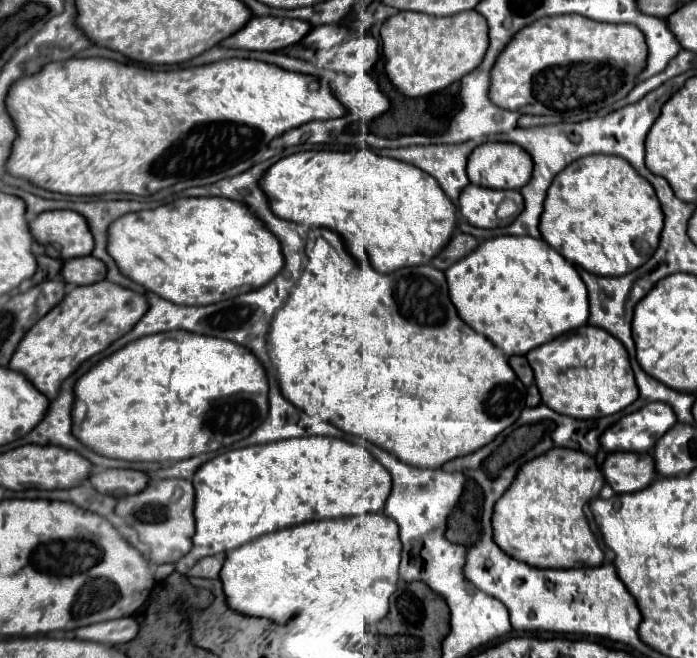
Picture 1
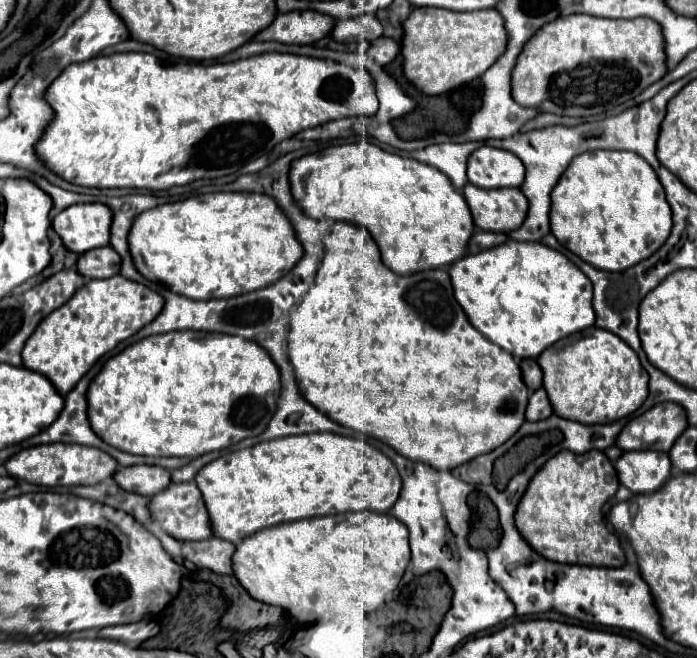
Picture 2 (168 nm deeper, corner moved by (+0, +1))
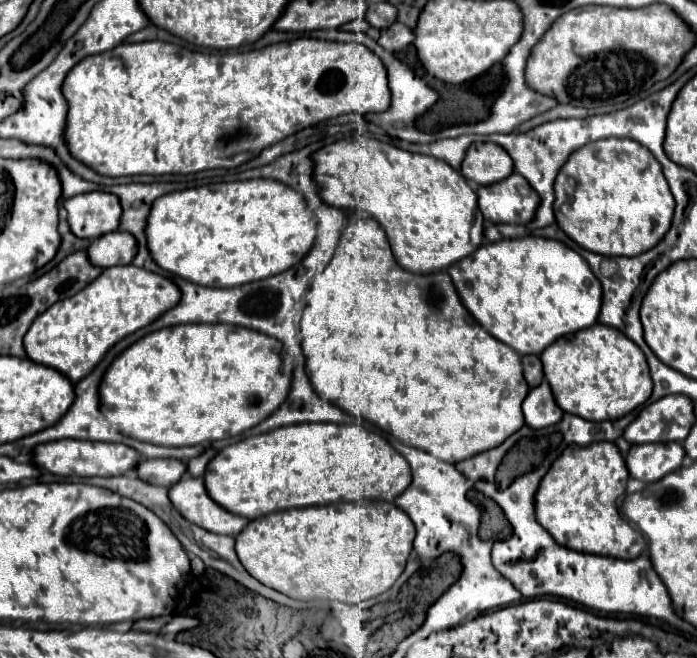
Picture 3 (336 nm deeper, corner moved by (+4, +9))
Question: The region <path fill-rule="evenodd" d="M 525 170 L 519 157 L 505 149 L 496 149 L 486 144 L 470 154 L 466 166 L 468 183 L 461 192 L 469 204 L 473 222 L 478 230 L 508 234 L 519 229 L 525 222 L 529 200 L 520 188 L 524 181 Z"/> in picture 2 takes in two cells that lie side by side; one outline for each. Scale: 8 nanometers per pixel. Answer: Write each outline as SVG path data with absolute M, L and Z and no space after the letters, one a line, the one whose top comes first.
M486 144L468 157L466 178L468 183L480 189L520 188L525 170L517 155Z
M467 183L461 192L478 230L508 234L525 222L529 200L522 188L490 190Z

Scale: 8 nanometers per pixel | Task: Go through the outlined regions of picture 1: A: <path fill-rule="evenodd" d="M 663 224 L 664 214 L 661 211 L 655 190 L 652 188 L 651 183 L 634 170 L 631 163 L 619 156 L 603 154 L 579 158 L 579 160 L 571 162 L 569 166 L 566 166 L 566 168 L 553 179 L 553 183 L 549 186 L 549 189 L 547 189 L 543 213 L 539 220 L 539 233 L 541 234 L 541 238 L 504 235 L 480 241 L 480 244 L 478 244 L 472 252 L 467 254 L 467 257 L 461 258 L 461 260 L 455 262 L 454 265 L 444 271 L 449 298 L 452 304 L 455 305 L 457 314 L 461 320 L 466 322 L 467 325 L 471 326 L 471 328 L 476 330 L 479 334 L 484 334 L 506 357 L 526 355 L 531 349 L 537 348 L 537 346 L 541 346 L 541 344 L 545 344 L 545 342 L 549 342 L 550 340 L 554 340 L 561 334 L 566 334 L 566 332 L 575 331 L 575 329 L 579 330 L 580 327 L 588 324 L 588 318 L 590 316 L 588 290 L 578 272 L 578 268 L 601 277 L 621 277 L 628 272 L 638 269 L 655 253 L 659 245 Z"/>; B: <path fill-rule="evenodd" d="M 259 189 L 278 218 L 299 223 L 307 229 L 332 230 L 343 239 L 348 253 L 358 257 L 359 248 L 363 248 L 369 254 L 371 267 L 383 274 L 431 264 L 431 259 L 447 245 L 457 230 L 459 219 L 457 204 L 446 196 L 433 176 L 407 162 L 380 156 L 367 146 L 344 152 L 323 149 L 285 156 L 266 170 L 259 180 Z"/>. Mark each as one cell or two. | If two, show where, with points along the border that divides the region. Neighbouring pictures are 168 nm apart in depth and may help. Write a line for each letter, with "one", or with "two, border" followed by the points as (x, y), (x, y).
A: two, border (541, 238), (559, 252), (577, 268)
B: one

